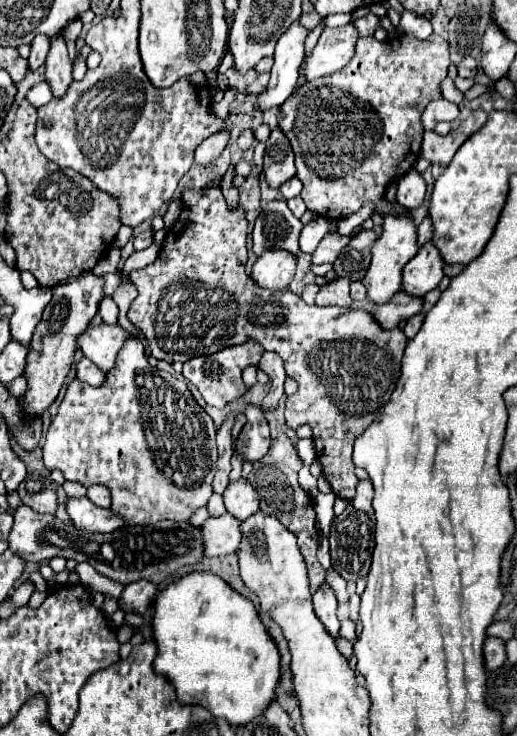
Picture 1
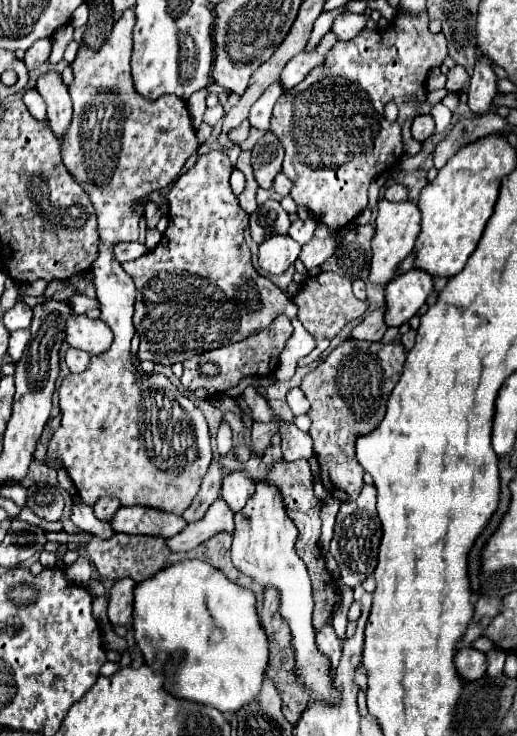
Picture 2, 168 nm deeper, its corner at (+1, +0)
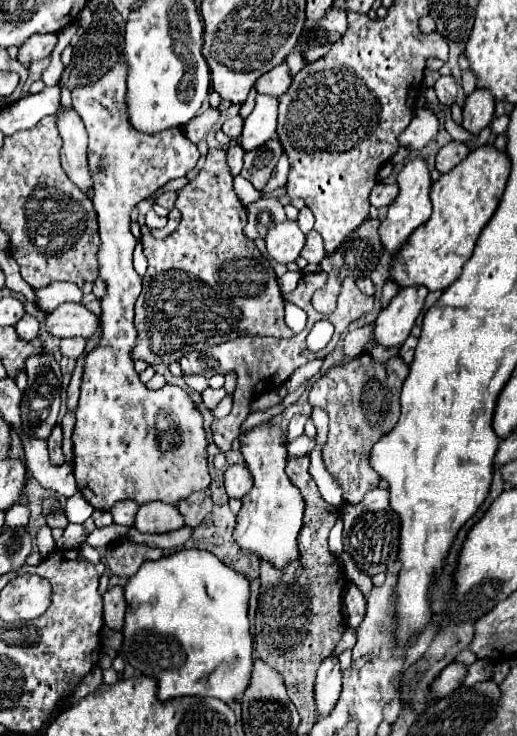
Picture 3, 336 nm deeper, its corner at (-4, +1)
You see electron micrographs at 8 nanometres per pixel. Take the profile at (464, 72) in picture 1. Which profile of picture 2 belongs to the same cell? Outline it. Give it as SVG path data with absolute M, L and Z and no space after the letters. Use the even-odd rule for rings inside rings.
M456 65L456 67L452 67L450 71L448 71L448 75L446 75L446 91L448 93L456 93L456 91L460 91L462 89L462 85L466 83L466 79L468 79L468 75L466 75L466 71L460 67L460 65Z

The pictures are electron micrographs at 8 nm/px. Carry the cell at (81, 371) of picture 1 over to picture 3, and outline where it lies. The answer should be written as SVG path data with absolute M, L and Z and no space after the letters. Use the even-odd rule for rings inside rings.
M63 338L61 340L61 352L65 358L81 358L81 354L85 352L85 346L87 346L87 340L81 340L81 338Z

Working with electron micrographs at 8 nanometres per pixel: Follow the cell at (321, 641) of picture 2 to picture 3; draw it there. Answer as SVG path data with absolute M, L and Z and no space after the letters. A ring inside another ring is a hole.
M327 656L317 672L315 680L315 702L317 702L317 714L325 716L333 710L333 706L339 700L341 694L341 666L337 656Z

